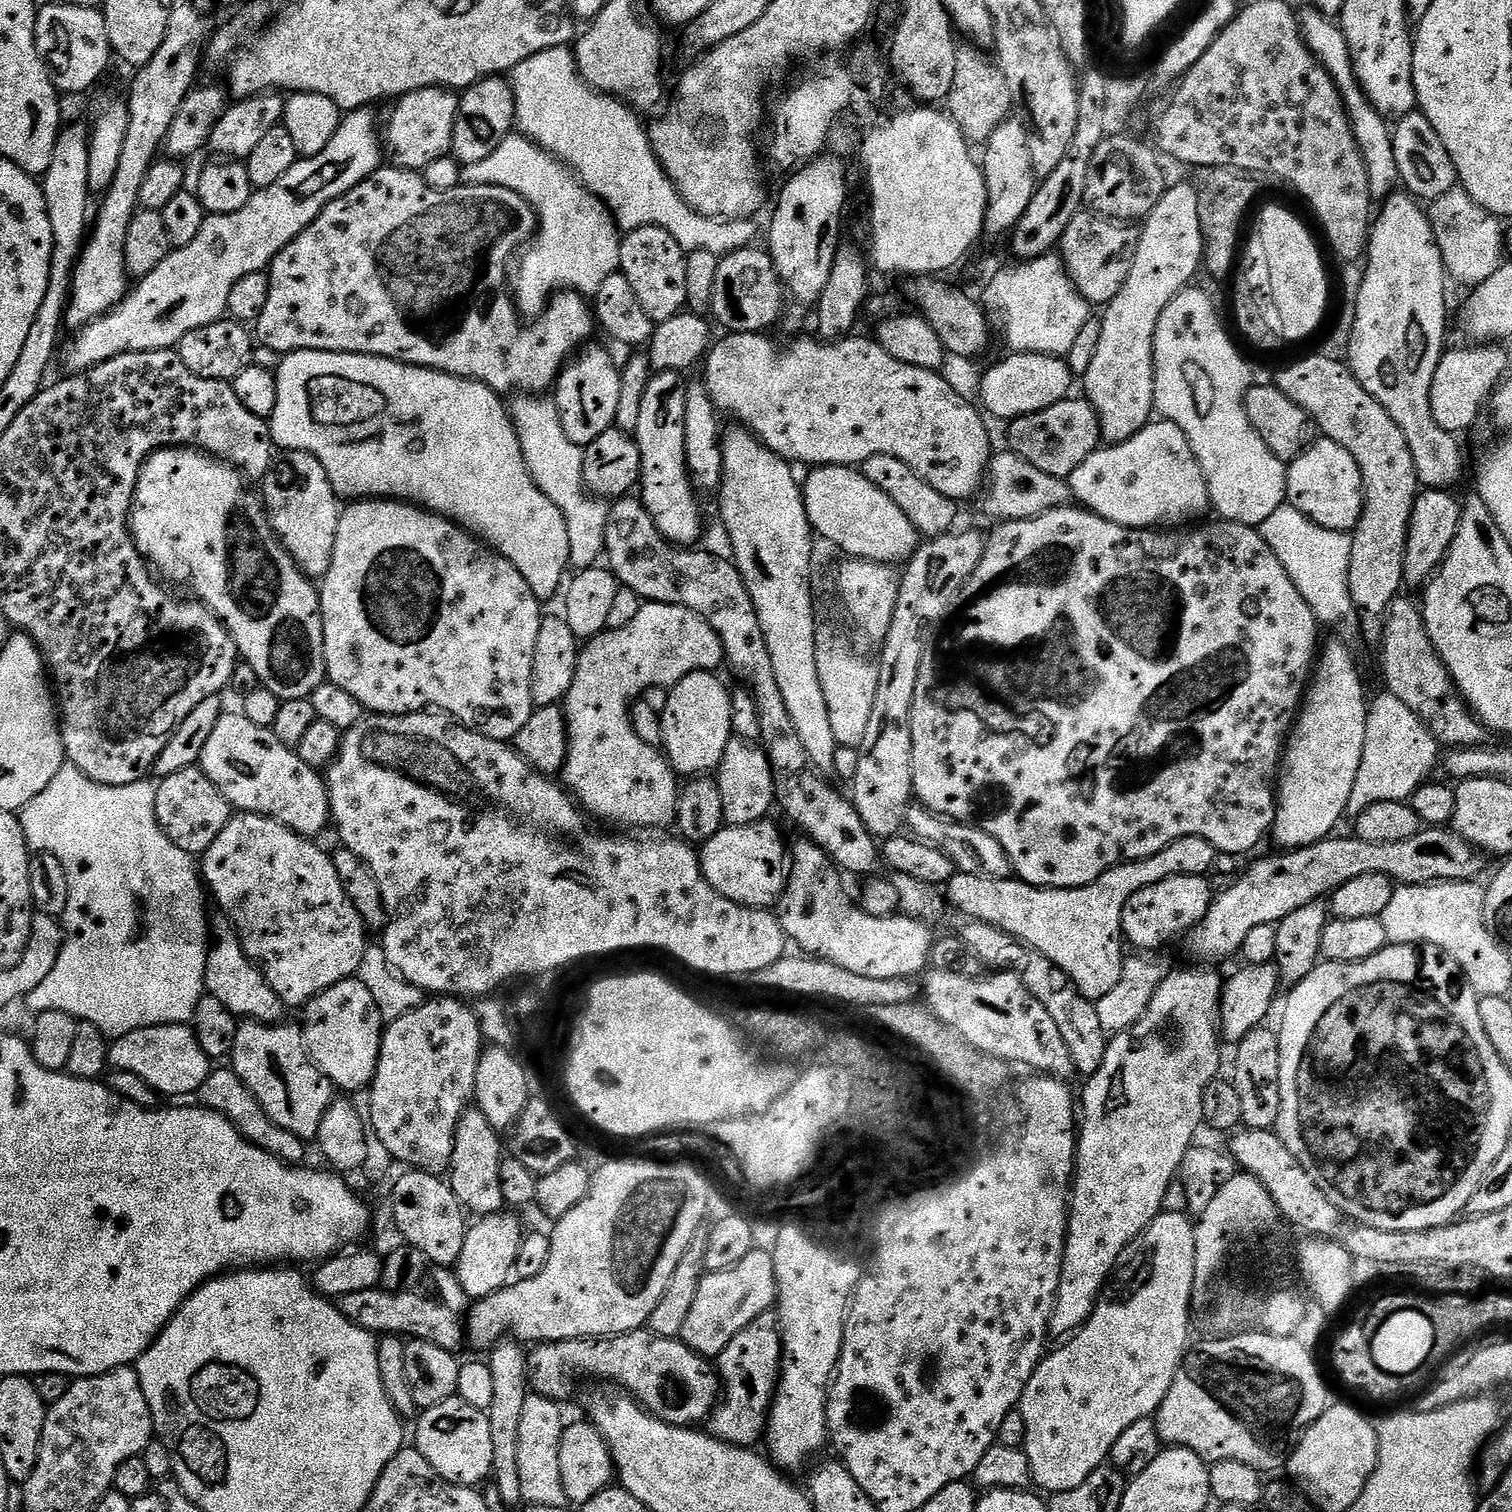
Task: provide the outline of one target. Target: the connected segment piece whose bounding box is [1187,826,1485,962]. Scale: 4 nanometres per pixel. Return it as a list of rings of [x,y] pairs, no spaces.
[[[1444,826],[1421,827],[1420,832],[1414,834],[1414,838],[1406,838],[1403,842],[1366,842],[1359,840],[1355,834],[1340,835],[1319,840],[1305,848],[1281,851],[1281,856],[1264,856],[1261,860],[1254,861],[1249,868],[1247,865],[1235,877],[1234,884],[1222,892],[1215,893],[1206,918],[1196,925],[1187,937],[1193,954],[1201,956],[1204,959],[1201,961],[1204,962],[1220,960],[1223,956],[1235,957],[1242,942],[1246,942],[1246,934],[1250,934],[1254,926],[1277,925],[1282,918],[1286,918],[1286,914],[1294,914],[1294,910],[1315,900],[1324,900],[1329,894],[1337,892],[1346,882],[1350,882],[1350,878],[1362,878],[1362,874],[1386,874],[1397,885],[1421,885],[1435,884],[1439,881],[1475,881],[1484,868],[1485,857],[1471,844],[1466,843],[1457,832]]]

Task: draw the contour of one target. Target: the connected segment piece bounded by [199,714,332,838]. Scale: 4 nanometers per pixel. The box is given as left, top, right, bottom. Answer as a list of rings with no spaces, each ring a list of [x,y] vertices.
[[[243,714],[221,715],[210,742],[206,742],[206,750],[202,750],[199,767],[222,790],[233,809],[269,816],[309,838],[319,837],[319,832],[329,827],[332,811],[325,777],[302,762],[299,751],[280,741],[271,728],[254,726]]]

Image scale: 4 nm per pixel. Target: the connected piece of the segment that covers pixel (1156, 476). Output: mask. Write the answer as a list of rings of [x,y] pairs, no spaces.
[[[1163,418],[1148,423],[1126,442],[1097,448],[1066,479],[1071,495],[1087,511],[1127,528],[1184,526],[1210,508],[1206,478],[1186,434]]]

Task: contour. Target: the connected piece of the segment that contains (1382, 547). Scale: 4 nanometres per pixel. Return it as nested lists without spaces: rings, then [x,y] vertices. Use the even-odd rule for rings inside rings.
[[[1319,354],[1304,356],[1293,364],[1288,364],[1274,377],[1274,383],[1290,402],[1298,402],[1302,410],[1306,410],[1313,425],[1320,428],[1327,439],[1338,442],[1338,446],[1346,446],[1350,454],[1354,454],[1354,462],[1362,470],[1362,482],[1364,483],[1364,509],[1360,515],[1360,521],[1352,529],[1352,549],[1350,550],[1350,574],[1348,585],[1350,586],[1350,598],[1355,609],[1354,616],[1360,619],[1360,632],[1364,640],[1372,646],[1379,645],[1384,637],[1384,619],[1388,613],[1390,602],[1401,595],[1405,587],[1404,582],[1404,558],[1406,556],[1406,538],[1410,526],[1410,514],[1414,510],[1414,502],[1422,485],[1414,470],[1414,458],[1410,454],[1410,446],[1406,446],[1406,438],[1402,430],[1398,430],[1398,422],[1386,414],[1384,407],[1376,401],[1358,382],[1358,378],[1352,373],[1351,368],[1342,360],[1326,358]]]

